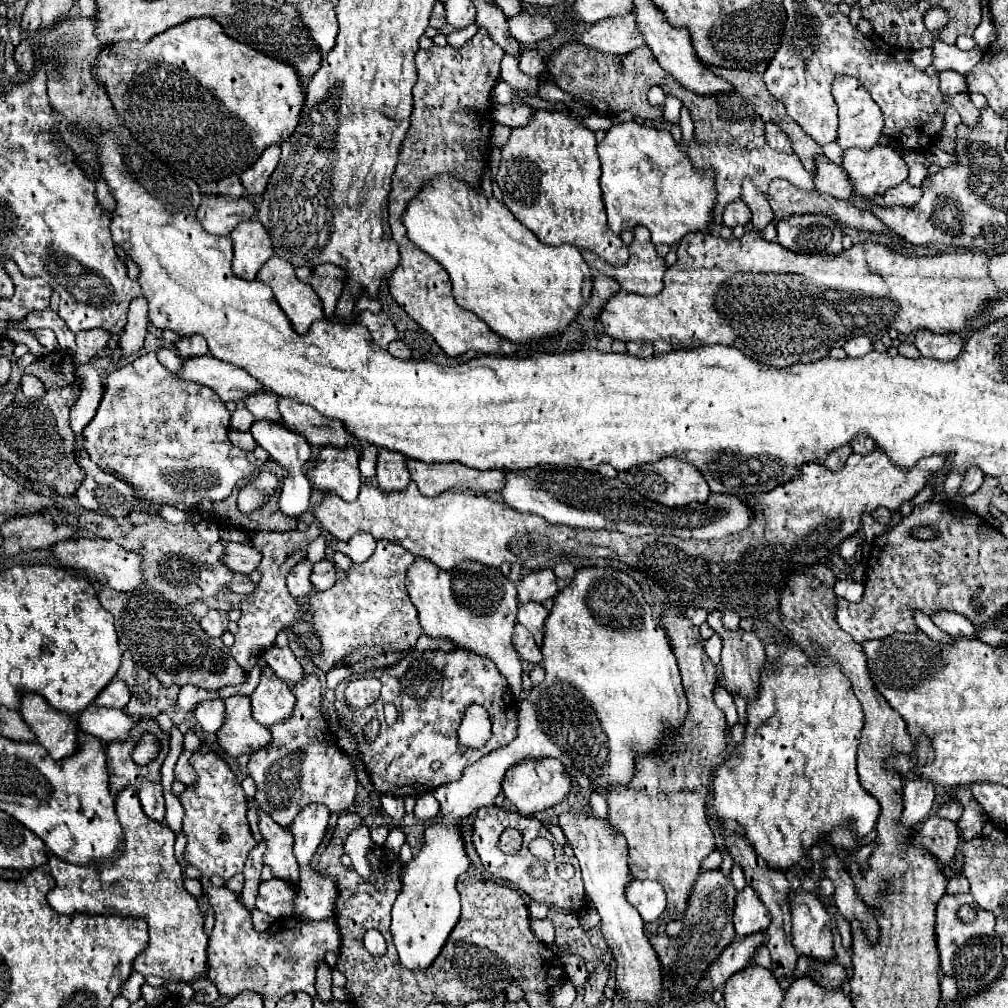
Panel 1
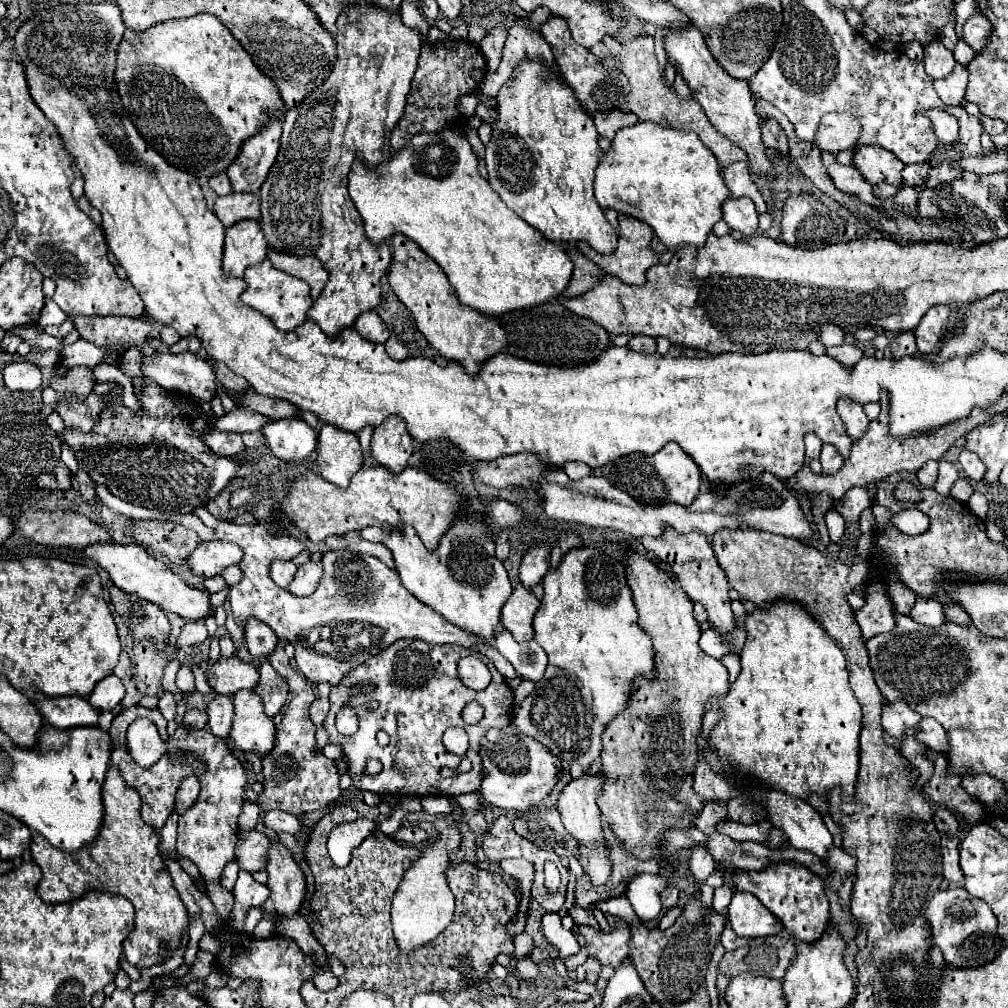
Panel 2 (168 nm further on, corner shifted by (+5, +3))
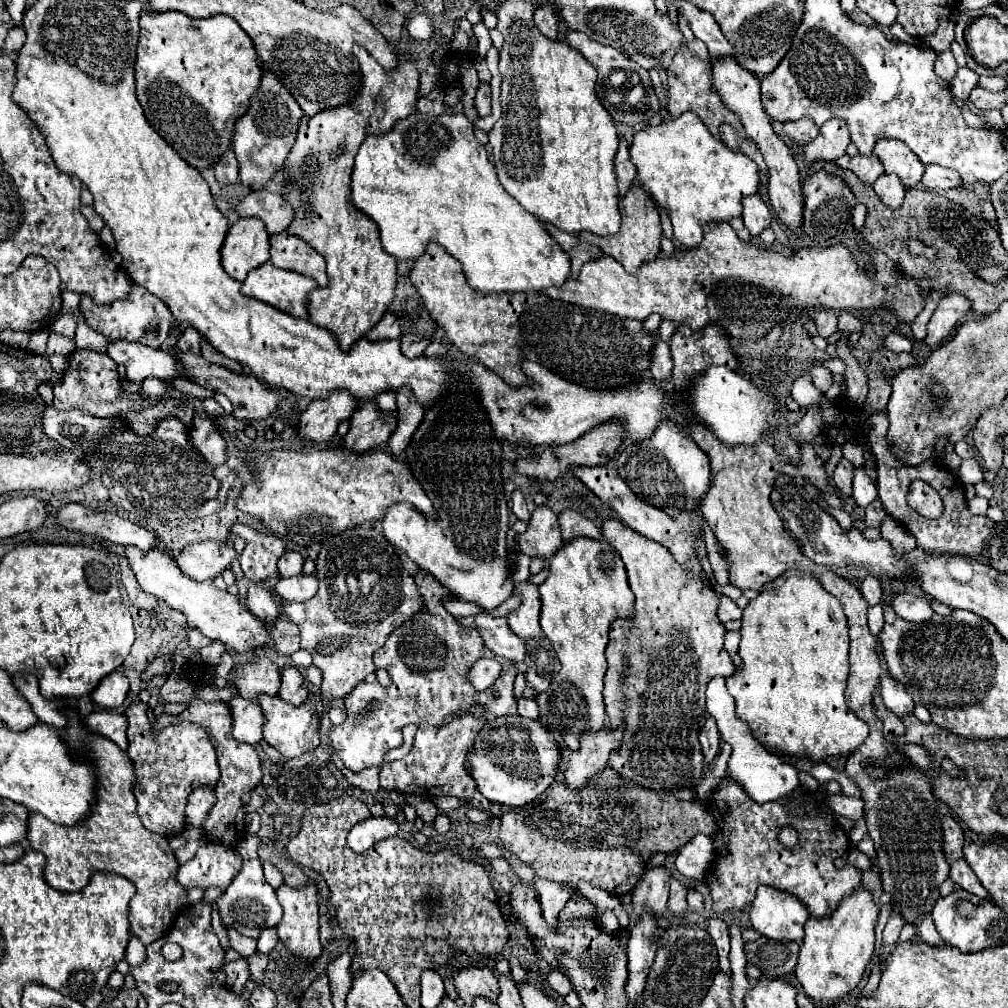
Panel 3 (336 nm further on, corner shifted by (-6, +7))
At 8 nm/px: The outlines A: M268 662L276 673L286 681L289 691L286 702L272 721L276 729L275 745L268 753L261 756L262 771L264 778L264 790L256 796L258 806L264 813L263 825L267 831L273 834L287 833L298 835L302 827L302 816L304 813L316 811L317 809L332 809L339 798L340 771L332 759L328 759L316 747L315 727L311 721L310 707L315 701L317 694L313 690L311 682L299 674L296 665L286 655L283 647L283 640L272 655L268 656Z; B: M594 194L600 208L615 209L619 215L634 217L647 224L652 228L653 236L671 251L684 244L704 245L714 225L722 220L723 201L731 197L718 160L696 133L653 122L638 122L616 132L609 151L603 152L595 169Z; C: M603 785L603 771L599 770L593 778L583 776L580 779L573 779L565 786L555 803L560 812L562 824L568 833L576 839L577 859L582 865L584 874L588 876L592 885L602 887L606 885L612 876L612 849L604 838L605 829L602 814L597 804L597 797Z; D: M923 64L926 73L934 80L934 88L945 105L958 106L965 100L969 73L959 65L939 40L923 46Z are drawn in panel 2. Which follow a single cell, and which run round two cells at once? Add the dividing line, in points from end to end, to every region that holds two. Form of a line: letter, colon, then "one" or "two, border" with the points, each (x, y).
A: two, border (265, 814), (268, 810), (278, 809), (302, 815)
B: one
C: one
D: two, border (958, 65), (942, 78), (934, 80)

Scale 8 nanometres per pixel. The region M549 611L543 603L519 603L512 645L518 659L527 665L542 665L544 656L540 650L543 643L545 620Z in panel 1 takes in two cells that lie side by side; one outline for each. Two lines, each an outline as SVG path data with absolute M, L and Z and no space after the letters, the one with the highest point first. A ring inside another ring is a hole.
M527 602L519 603L516 623L529 630L535 643L540 647L543 643L545 620L549 616L549 611L544 608L543 603Z
M516 623L514 633L512 636L512 645L514 651L517 653L518 659L522 662L526 662L527 665L542 665L544 656L535 643L532 635L530 635L527 628L522 627L521 624Z

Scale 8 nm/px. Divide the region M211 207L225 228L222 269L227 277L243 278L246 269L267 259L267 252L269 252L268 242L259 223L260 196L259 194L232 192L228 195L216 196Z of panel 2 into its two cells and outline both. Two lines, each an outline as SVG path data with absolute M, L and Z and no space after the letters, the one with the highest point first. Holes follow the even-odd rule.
M232 192L216 196L211 207L224 228L232 227L240 220L261 218L259 194Z
M244 219L225 228L222 269L227 277L243 278L251 265L267 259L269 245L257 219Z

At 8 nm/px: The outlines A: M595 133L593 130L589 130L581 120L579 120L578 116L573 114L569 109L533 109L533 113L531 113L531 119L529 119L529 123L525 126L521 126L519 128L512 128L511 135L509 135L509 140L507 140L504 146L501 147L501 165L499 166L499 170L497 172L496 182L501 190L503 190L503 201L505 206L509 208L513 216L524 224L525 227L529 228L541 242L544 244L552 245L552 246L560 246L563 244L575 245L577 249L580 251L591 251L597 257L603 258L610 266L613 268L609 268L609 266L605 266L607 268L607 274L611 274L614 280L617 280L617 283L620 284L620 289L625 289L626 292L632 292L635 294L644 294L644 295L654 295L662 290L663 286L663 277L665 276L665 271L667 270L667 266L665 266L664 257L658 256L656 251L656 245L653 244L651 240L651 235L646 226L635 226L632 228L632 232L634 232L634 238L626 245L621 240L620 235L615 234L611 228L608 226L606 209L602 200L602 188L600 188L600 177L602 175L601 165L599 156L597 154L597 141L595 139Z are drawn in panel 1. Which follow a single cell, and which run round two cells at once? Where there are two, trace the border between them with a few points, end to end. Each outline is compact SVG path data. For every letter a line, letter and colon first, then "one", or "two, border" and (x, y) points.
A: two, border (628, 245), (628, 257), (625, 262), (618, 267), (613, 267)

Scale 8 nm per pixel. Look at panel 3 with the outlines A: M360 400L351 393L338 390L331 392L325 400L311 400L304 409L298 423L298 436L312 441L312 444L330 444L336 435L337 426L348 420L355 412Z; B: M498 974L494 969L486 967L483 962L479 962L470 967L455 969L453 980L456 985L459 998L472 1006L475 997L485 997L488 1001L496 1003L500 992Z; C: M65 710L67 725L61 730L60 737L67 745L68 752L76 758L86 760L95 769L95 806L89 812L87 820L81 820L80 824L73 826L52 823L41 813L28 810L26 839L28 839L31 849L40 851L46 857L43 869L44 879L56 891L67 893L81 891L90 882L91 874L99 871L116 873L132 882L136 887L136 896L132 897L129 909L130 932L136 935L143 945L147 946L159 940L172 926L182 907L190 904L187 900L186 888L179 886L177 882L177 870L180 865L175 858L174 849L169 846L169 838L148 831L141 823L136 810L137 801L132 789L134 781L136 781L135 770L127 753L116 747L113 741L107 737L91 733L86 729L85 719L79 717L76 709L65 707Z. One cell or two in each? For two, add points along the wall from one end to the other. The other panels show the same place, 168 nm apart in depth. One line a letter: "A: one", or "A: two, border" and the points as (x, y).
A: one
B: one
C: one

